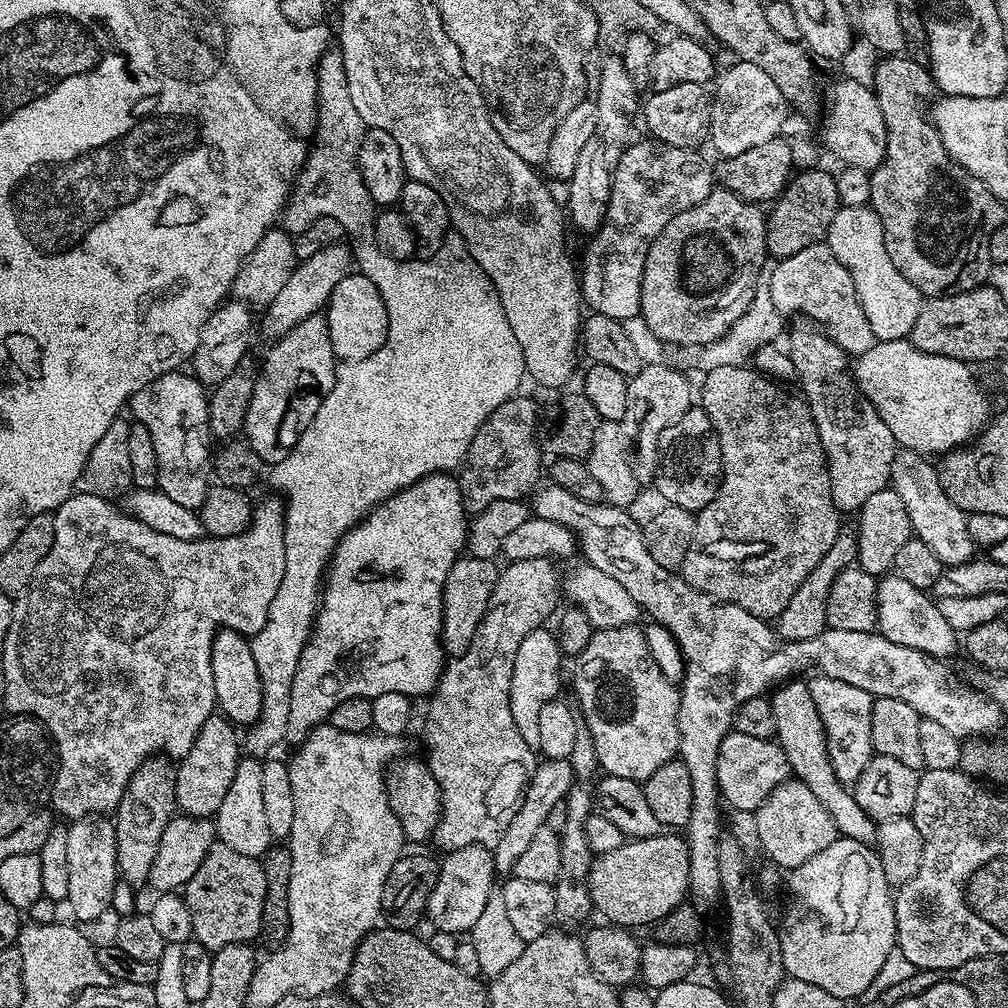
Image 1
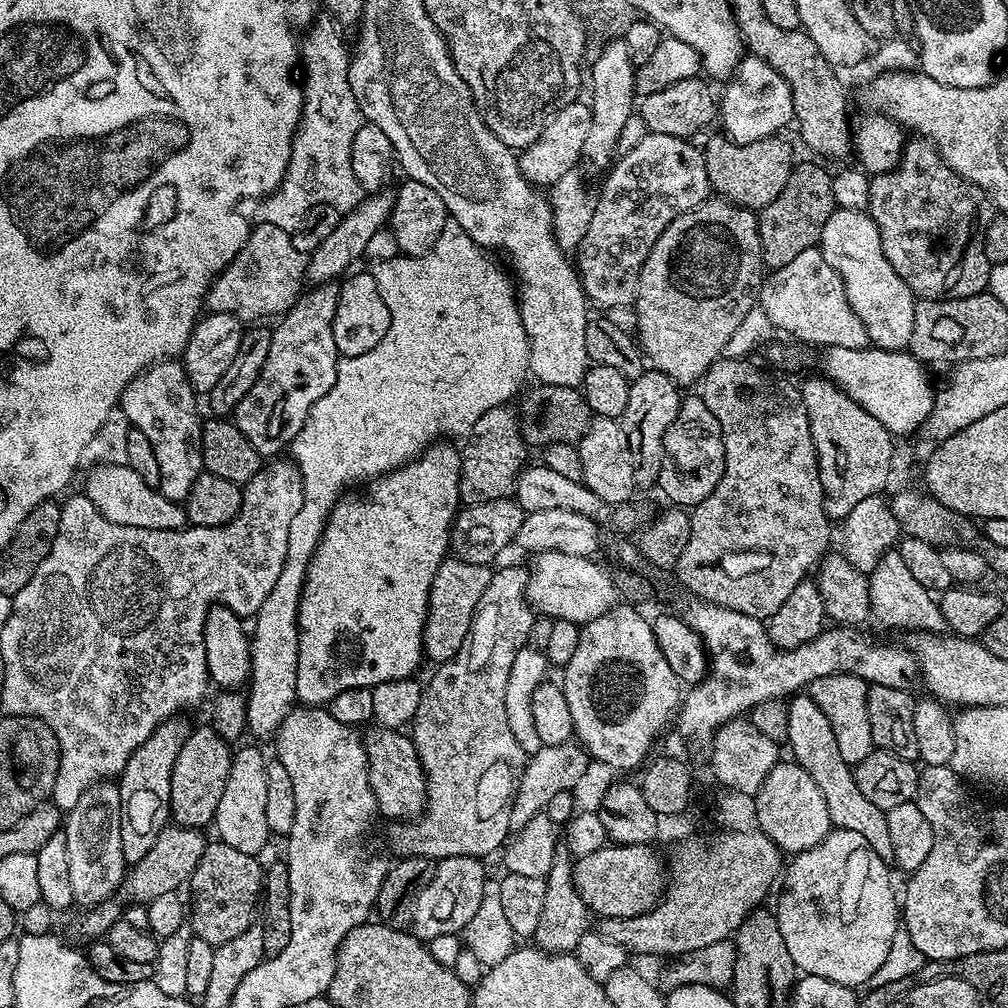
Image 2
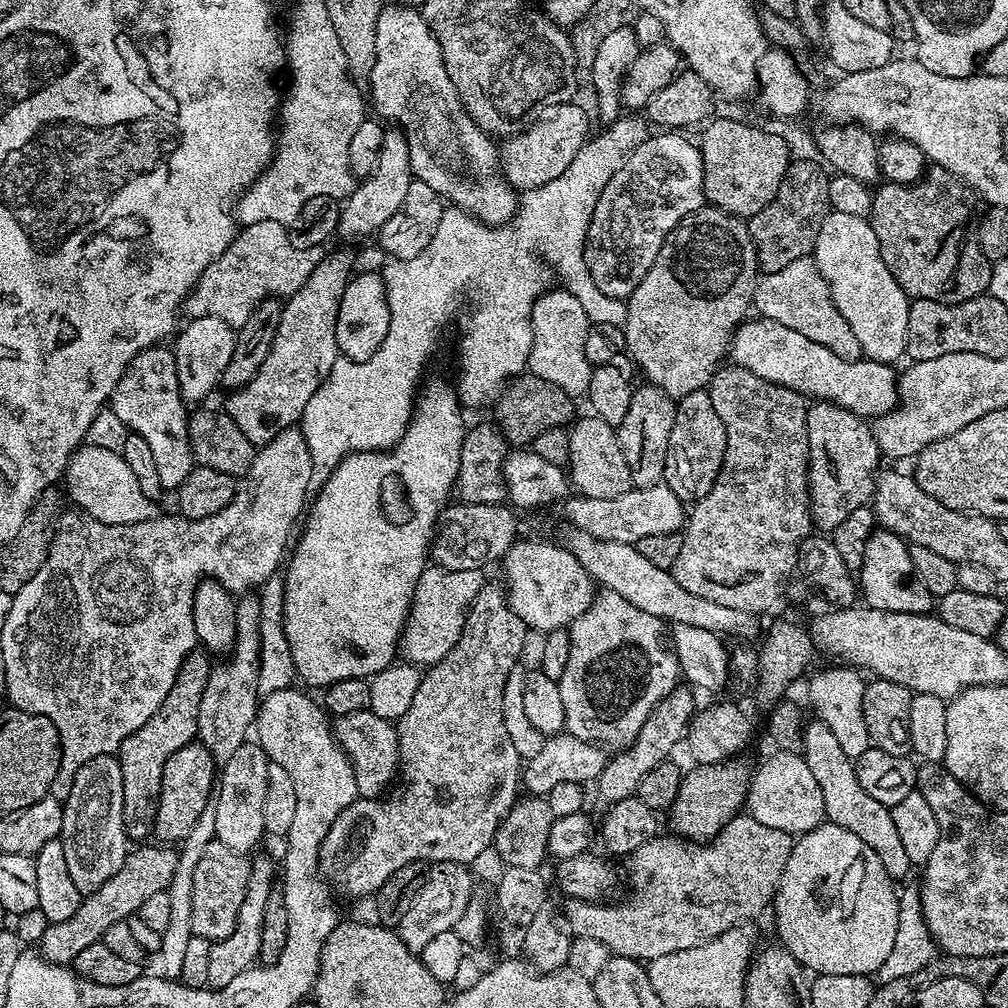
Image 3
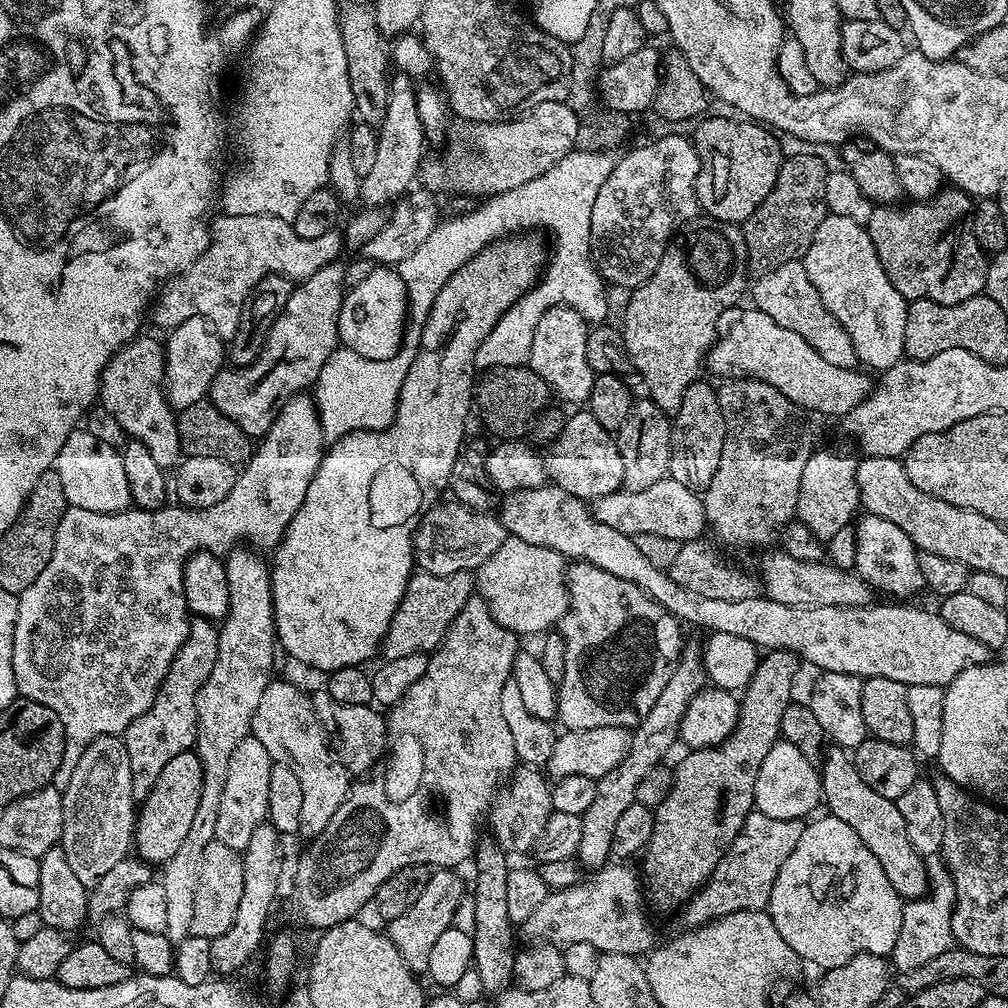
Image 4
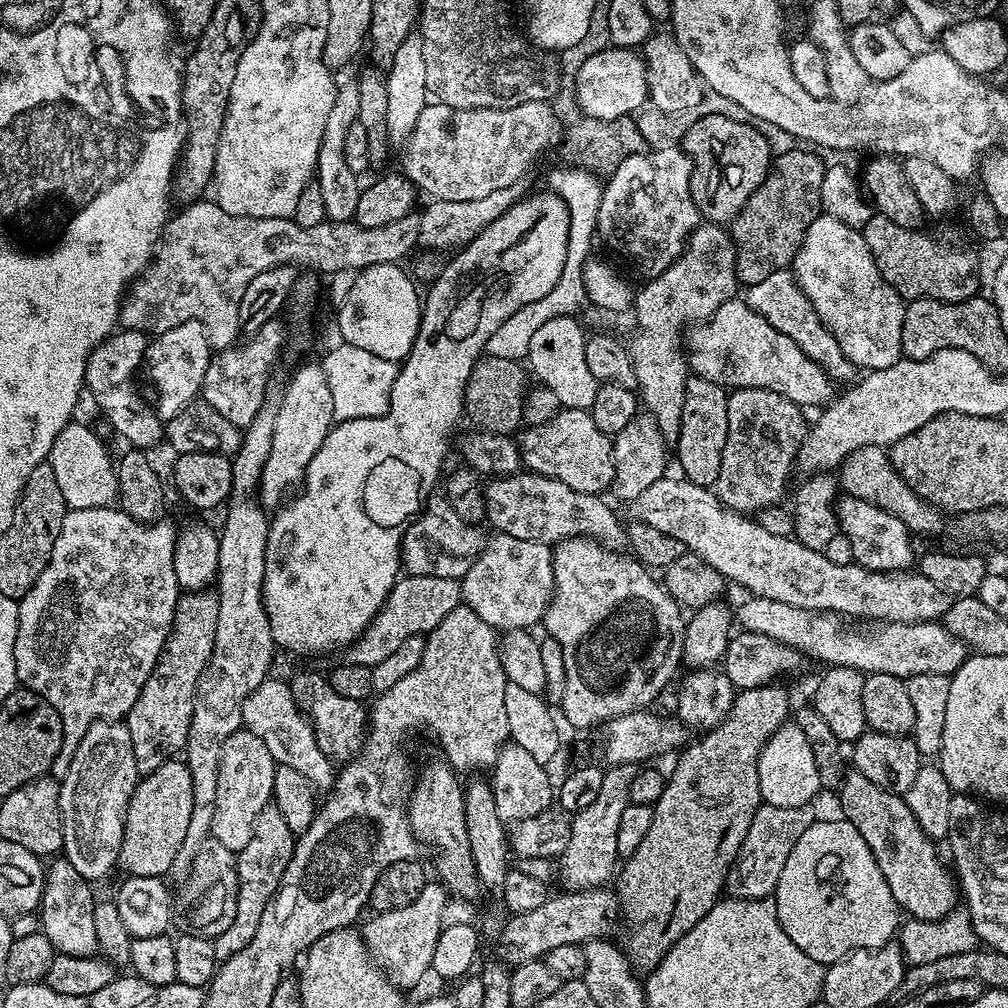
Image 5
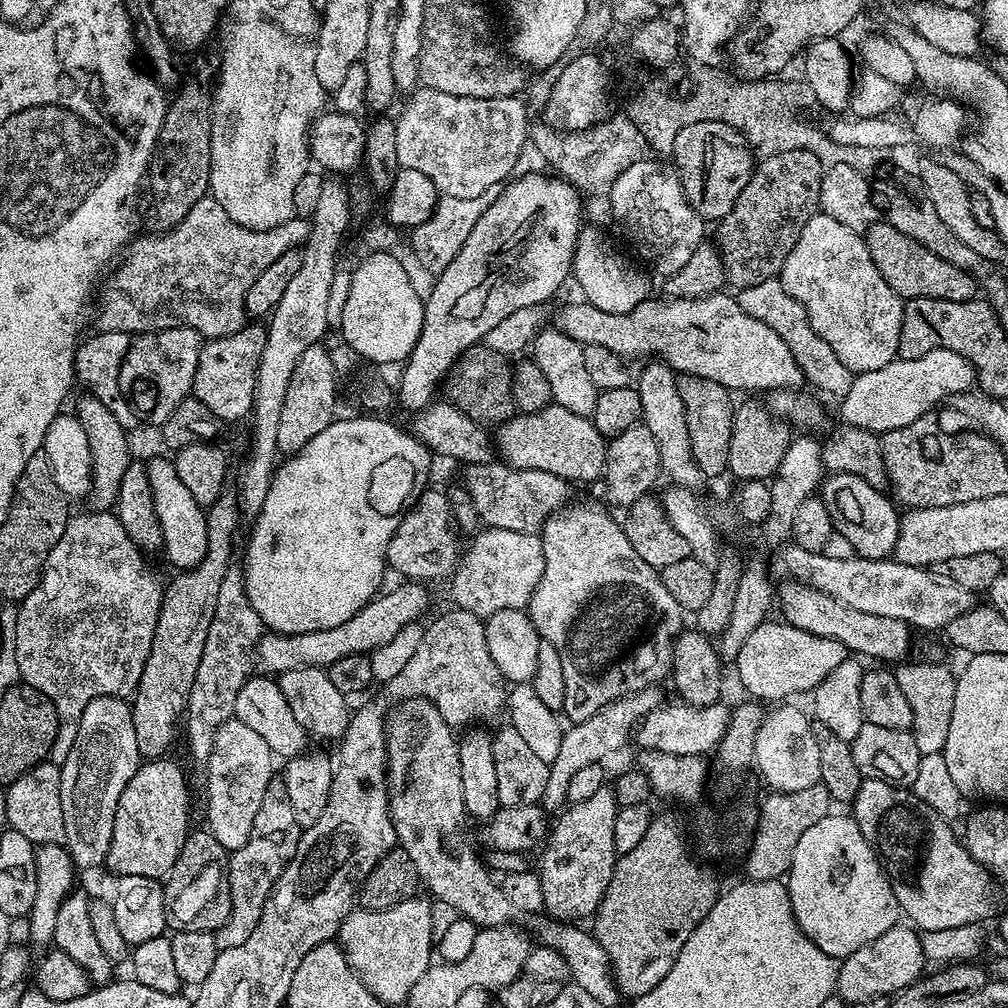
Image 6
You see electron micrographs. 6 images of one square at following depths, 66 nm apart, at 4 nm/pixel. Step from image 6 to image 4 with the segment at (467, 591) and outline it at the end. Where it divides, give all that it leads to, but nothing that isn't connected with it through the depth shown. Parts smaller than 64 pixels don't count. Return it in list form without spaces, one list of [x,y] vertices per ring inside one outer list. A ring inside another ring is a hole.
[[[509,536],[486,558],[482,567],[475,569],[475,591],[488,603],[492,617],[502,626],[516,633],[519,628],[532,628],[537,634],[547,633],[559,625],[560,619],[568,609],[568,578],[566,560],[559,552],[546,546],[534,546],[530,542],[522,542],[516,536]]]

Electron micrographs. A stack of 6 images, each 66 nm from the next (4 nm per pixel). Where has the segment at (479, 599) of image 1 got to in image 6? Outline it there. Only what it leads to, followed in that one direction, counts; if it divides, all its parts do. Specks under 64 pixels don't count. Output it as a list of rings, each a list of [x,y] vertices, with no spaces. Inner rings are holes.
[[[404,582],[401,585],[388,593],[385,591],[373,597],[372,601],[354,618],[350,618],[341,626],[334,626],[330,630],[294,634],[293,636],[279,634],[261,636],[254,653],[255,671],[276,678],[286,670],[327,669],[328,665],[347,656],[371,654],[376,649],[386,646],[386,642],[390,642],[390,638],[394,638],[394,634],[398,634],[398,630],[402,630],[402,627],[417,623],[430,602],[425,589],[427,587],[423,583]]]

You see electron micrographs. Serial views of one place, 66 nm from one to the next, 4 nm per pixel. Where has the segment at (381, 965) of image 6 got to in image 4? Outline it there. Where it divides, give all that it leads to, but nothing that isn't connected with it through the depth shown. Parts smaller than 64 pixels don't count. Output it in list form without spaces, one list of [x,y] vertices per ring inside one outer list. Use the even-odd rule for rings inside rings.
[[[436,868],[430,882],[426,882],[426,890],[422,890],[422,898],[418,898],[418,902],[414,902],[406,914],[394,918],[387,925],[386,935],[402,954],[405,964],[417,974],[427,973],[430,949],[442,935],[442,930],[453,927],[452,919],[458,910],[458,902],[462,902],[466,895],[466,884],[464,888],[464,880],[458,873],[450,868]]]

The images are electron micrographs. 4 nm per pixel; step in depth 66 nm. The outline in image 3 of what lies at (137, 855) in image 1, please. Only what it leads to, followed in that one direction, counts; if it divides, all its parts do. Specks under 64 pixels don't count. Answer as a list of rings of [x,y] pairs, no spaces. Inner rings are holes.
[[[194,650],[185,658],[178,678],[166,696],[166,702],[158,706],[154,718],[136,730],[126,742],[120,744],[118,759],[122,766],[122,794],[124,798],[124,825],[129,841],[144,842],[153,835],[152,823],[156,820],[156,811],[162,794],[162,770],[166,770],[166,761],[170,754],[182,750],[182,746],[193,743],[198,736],[198,706],[202,702],[202,690],[212,673],[214,664],[209,653]]]

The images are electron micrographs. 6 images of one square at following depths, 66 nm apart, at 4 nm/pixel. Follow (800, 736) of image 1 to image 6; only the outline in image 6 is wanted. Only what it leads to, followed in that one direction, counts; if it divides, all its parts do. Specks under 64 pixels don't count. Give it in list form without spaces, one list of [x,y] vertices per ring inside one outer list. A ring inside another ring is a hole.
[[[861,779],[858,794],[852,799],[850,815],[858,822],[858,830],[872,844],[894,890],[901,913],[921,933],[949,929],[954,926],[980,924],[996,908],[996,892],[992,889],[994,877],[988,869],[968,853],[961,837],[948,829],[949,821],[927,808],[907,787],[888,784],[885,780]]]

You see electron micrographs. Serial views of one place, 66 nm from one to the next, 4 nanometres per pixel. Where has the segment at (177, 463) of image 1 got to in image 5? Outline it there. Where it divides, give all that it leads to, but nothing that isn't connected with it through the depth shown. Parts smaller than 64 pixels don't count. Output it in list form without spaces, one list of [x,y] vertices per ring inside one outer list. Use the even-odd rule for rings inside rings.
[[[129,328],[117,330],[112,335],[105,338],[95,350],[90,354],[90,358],[86,362],[86,374],[84,375],[84,386],[87,395],[92,395],[92,400],[98,407],[104,411],[106,419],[112,423],[112,428],[131,447],[141,450],[152,450],[156,443],[161,443],[162,437],[165,435],[165,425],[156,417],[156,409],[148,403],[147,399],[136,389],[136,384],[132,379],[135,378],[136,372],[141,371],[144,362],[144,351],[148,349],[150,340],[147,335],[138,330],[130,330]]]

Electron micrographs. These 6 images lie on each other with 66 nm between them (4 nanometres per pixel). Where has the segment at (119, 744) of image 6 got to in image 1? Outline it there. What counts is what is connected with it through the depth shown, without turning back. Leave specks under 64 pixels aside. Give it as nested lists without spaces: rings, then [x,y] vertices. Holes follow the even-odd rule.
[[[85,818],[68,824],[67,837],[68,864],[70,866],[70,890],[66,901],[67,907],[72,907],[72,912],[80,920],[96,920],[105,911],[106,913],[112,907],[112,895],[114,894],[114,886],[118,879],[118,869],[116,867],[116,826],[111,819],[108,818]]]

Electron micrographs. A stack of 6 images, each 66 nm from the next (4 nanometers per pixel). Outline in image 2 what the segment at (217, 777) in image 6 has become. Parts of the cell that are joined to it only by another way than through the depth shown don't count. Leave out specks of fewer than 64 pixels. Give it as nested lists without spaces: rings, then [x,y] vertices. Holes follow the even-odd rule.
[[[236,748],[232,753],[230,778],[226,778],[226,790],[222,802],[218,802],[214,829],[219,843],[234,846],[242,854],[256,856],[267,846],[270,833],[266,826],[266,770],[268,760],[256,748]]]

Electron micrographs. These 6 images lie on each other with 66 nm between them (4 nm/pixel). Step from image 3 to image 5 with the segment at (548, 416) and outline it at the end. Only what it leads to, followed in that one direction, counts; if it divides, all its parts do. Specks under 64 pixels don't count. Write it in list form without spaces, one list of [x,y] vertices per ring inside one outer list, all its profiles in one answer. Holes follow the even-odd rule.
[[[487,354],[481,356],[464,387],[467,419],[472,419],[477,429],[512,436],[524,424],[524,397],[529,387],[530,376],[521,361]]]

